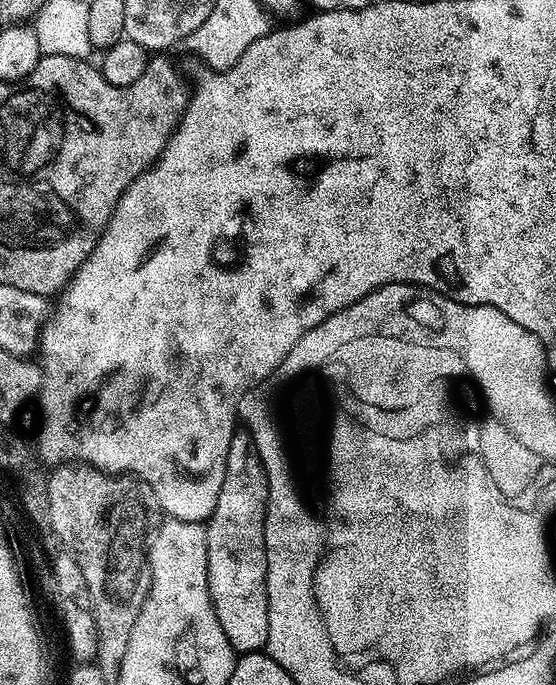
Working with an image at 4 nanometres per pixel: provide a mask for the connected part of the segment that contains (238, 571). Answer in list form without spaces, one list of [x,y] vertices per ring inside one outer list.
[[[209,547],[208,589],[212,594],[212,605],[237,653],[258,652],[267,645],[268,591],[264,577],[267,569],[263,547],[248,548],[245,552],[235,552],[232,548]]]

